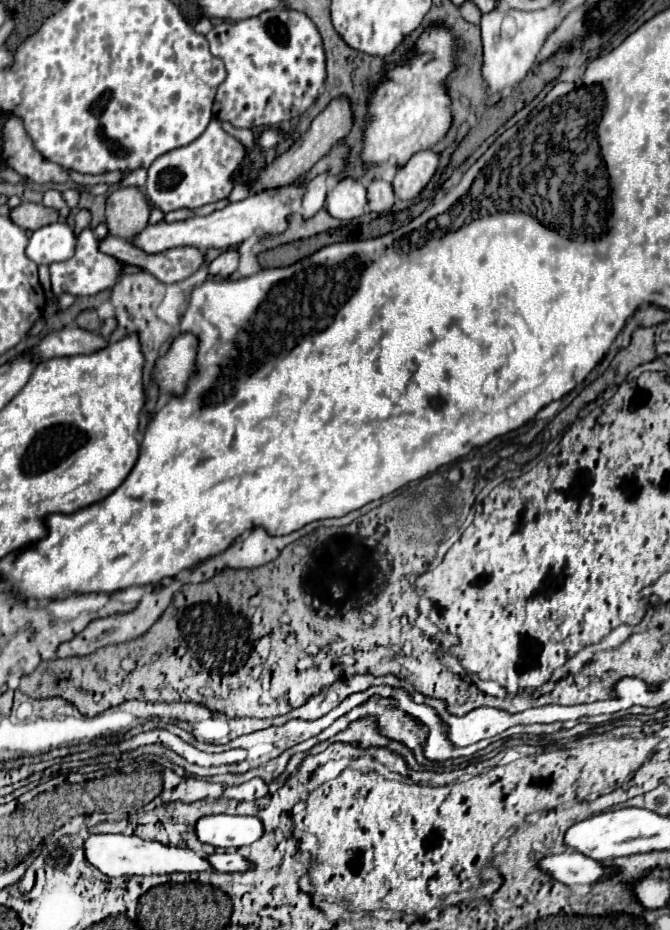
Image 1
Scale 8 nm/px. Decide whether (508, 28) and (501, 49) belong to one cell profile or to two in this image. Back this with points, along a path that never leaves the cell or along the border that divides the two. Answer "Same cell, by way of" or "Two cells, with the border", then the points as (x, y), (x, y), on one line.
Same cell, by way of (503, 39)

